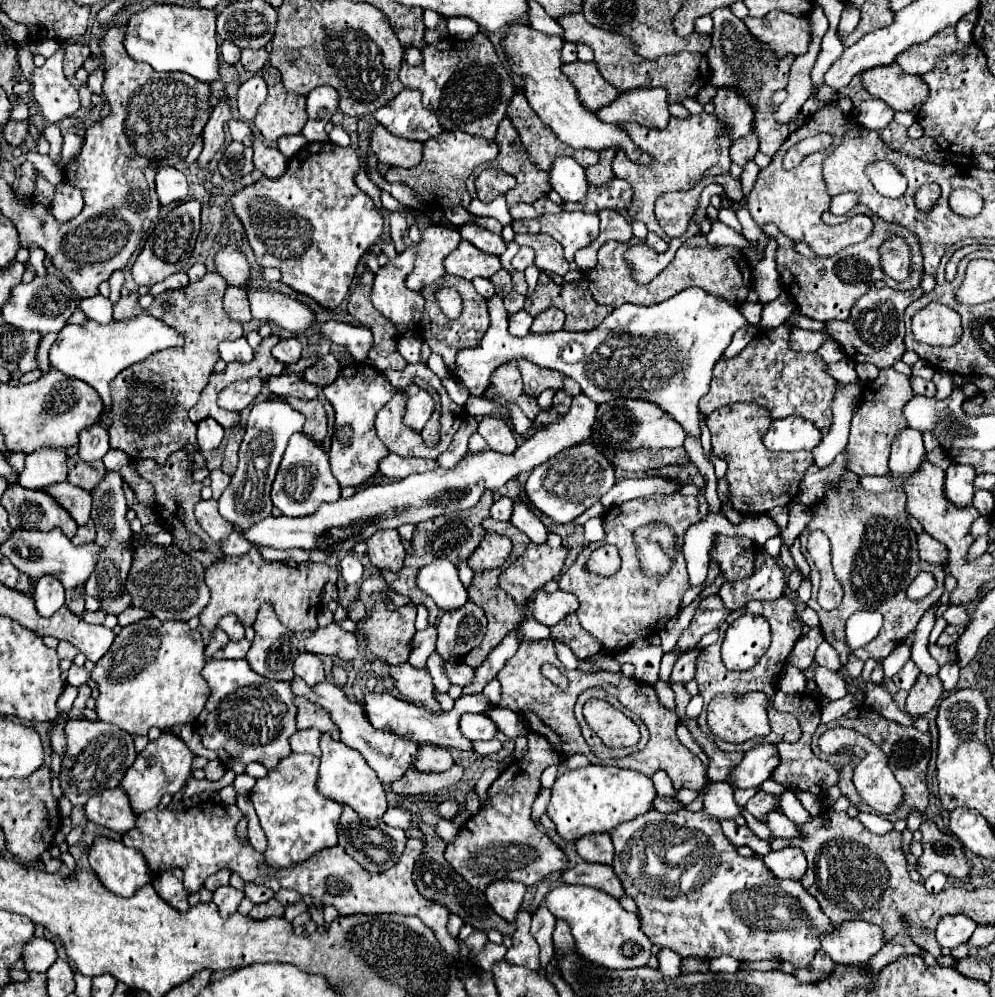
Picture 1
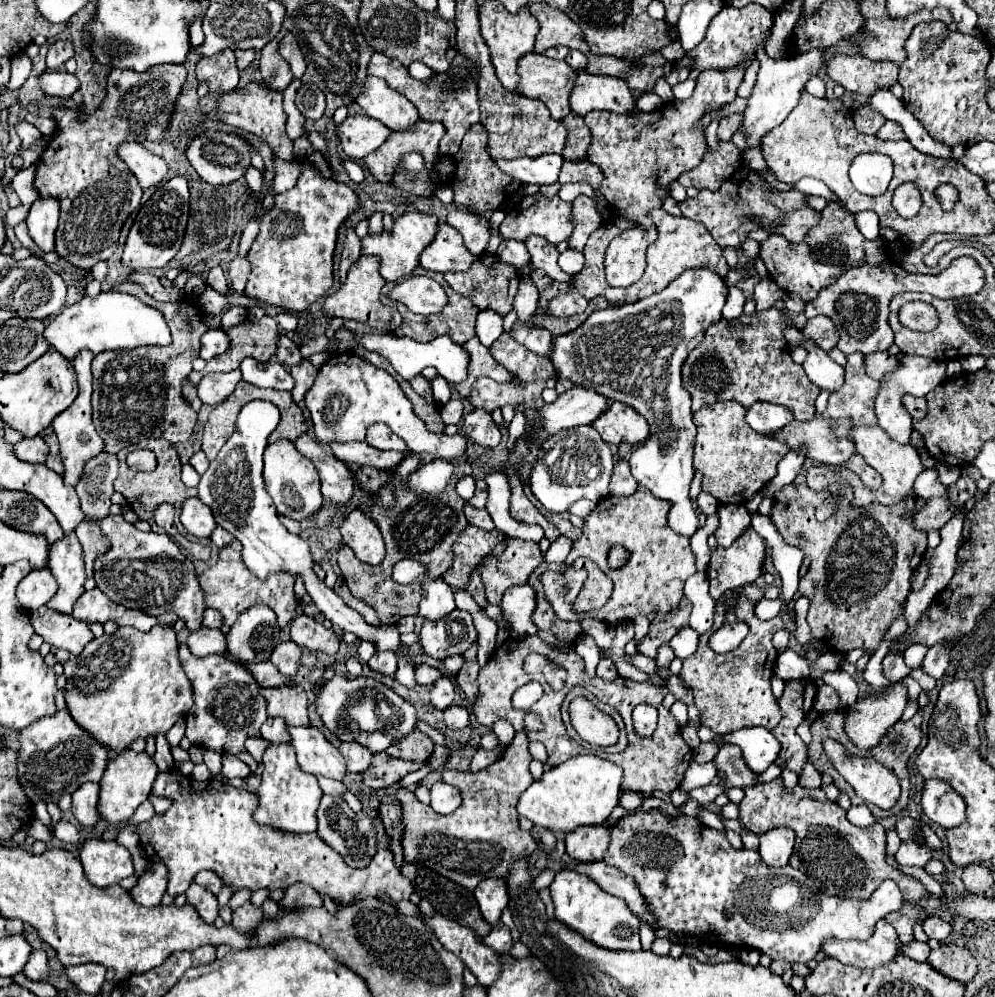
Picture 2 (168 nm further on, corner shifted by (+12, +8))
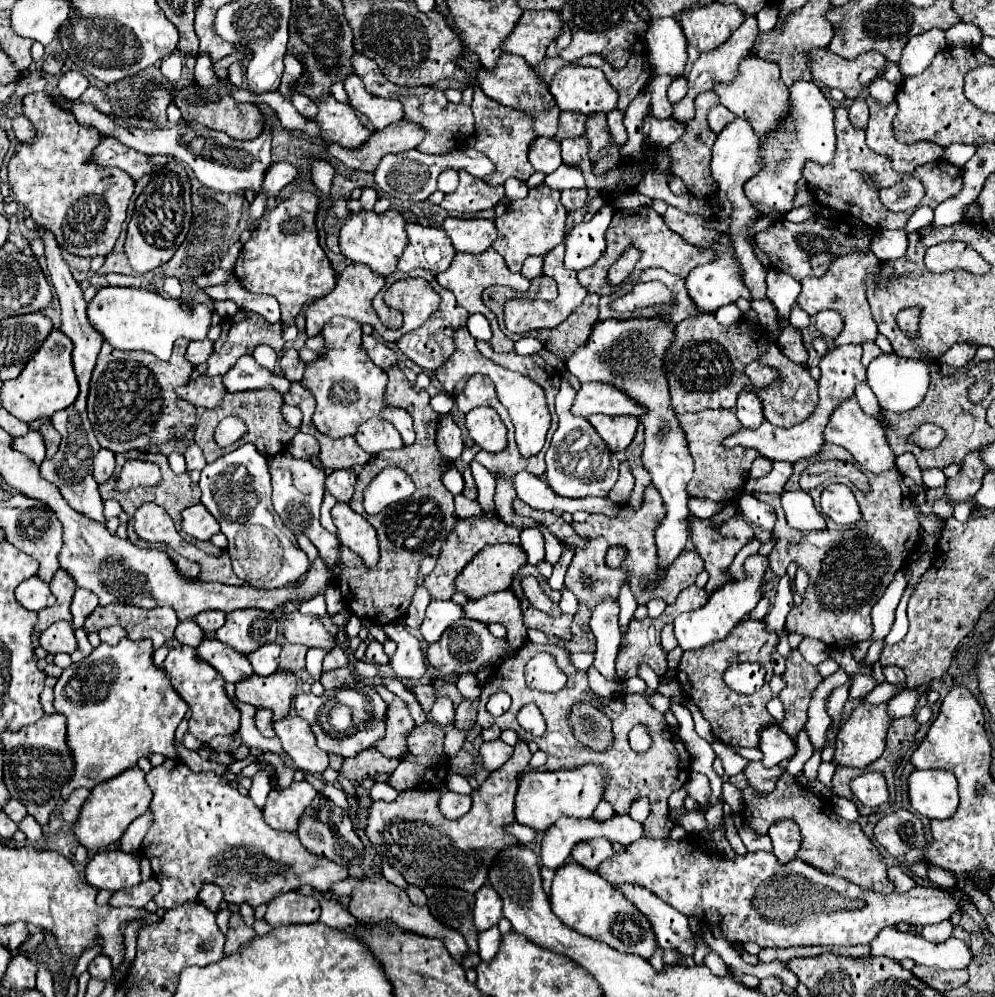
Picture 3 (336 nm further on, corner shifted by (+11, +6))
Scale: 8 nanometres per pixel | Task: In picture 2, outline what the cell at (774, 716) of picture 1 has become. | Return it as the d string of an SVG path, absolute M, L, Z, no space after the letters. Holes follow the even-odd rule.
M734 589L734 599L736 599L736 607L734 607L736 615L740 615L742 621L750 625L750 633L746 641L736 651L726 653L726 655L716 655L712 653L712 649L708 649L710 633L714 633L724 623L724 613L728 609L728 603L724 599L718 599L716 611L714 611L714 625L708 633L700 635L696 653L684 659L680 677L694 691L694 705L700 711L700 723L712 729L716 735L724 735L736 729L756 727L756 725L772 731L782 719L780 707L770 687L770 677L774 675L774 663L778 657L778 651L772 645L772 635L784 627L784 621L780 615L768 621L758 619L754 615L756 603L752 603L740 589Z

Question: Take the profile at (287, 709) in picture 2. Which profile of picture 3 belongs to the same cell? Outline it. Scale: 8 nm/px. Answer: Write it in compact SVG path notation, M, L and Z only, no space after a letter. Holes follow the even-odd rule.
M275 671L269 677L251 675L249 679L241 679L235 685L235 695L243 703L269 709L273 713L273 721L277 721L289 713L297 687L297 677L293 673Z

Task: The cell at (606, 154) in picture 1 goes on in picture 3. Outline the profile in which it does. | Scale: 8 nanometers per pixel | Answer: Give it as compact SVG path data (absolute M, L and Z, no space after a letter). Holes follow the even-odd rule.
M563 111L559 115L559 131L557 137L565 139L565 137L577 137L585 133L585 121L587 115L577 113L577 111Z

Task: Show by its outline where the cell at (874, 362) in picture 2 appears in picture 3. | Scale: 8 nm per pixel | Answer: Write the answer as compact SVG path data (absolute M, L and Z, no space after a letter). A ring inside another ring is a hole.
M869 341L869 343L863 343L863 359L861 363L865 363L865 367L881 353L881 349L875 345L875 341Z

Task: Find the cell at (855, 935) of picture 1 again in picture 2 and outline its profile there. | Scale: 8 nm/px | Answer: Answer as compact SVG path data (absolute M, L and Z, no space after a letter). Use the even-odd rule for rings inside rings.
M880 919L874 927L874 933L866 941L858 941L858 939L844 941L832 937L822 943L822 951L844 965L870 969L888 963L900 949L898 949L898 937L894 927L888 921Z

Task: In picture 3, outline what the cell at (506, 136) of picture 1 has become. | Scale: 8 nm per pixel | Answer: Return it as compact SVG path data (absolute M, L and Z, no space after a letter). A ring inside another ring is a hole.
M459 173L459 187L445 195L441 207L457 213L477 213L495 207L495 203L505 195L503 187L489 187L485 181L471 177L469 173Z

